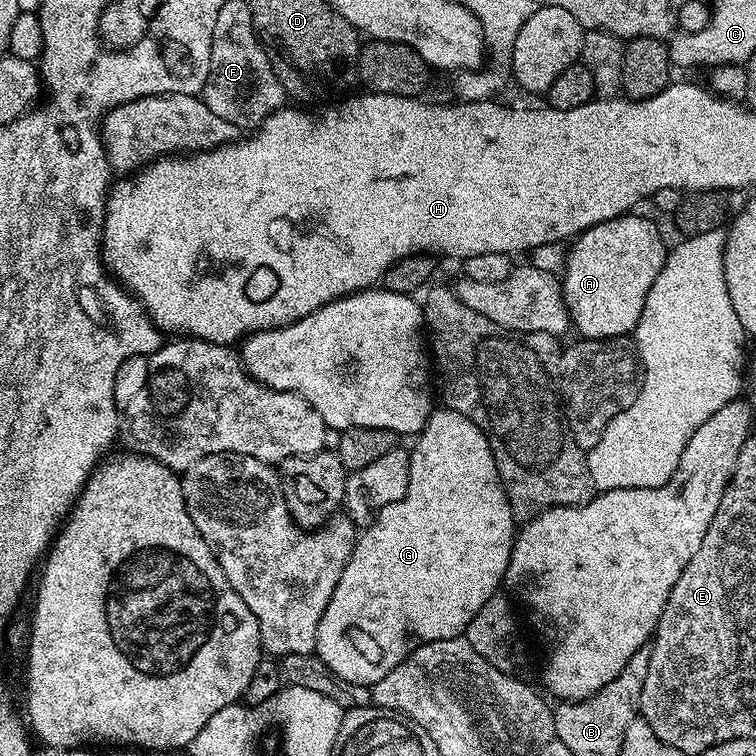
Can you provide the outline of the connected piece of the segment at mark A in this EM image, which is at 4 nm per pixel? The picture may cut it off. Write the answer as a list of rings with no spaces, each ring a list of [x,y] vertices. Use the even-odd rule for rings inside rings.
[[[636,214],[616,216],[613,220],[595,224],[593,228],[580,233],[571,241],[572,249],[566,252],[563,261],[562,287],[566,306],[577,318],[588,316],[589,322],[597,324],[600,330],[631,325],[642,314],[642,306],[646,306],[646,294],[650,294],[650,286],[654,286],[654,278],[658,278],[670,251],[669,245],[664,245],[664,236],[654,221],[632,215]]]

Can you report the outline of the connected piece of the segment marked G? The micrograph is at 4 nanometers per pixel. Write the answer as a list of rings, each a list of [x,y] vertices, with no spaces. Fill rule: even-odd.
[[[445,407],[436,415],[432,424],[420,431],[414,443],[416,445],[411,445],[410,448],[410,482],[406,494],[398,502],[383,508],[376,515],[376,521],[359,533],[350,558],[346,562],[346,570],[342,570],[342,578],[338,578],[338,586],[334,586],[330,606],[326,606],[322,622],[318,622],[315,655],[329,667],[330,671],[346,679],[347,682],[371,686],[386,678],[386,674],[390,674],[390,670],[394,670],[394,666],[404,661],[418,645],[457,640],[459,636],[465,635],[471,629],[476,615],[487,605],[484,603],[492,595],[494,597],[497,595],[500,586],[500,575],[504,560],[507,558],[507,550],[505,533],[501,529],[499,532],[496,524],[503,525],[513,515],[514,509],[508,500],[502,478],[498,474],[498,462],[494,462],[492,444],[486,438],[486,434],[482,434],[482,426],[478,426],[474,418],[466,418],[466,414],[458,414],[452,408]]]

